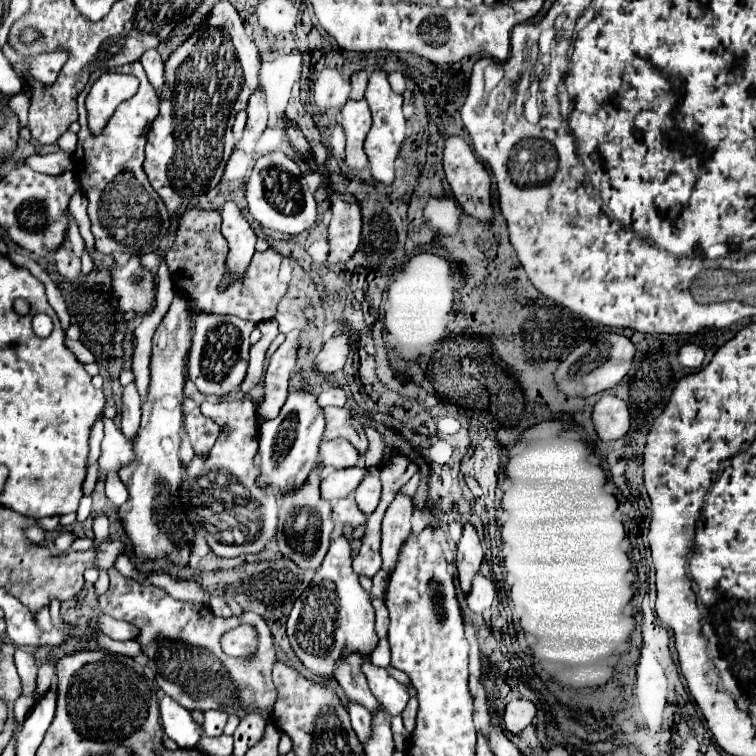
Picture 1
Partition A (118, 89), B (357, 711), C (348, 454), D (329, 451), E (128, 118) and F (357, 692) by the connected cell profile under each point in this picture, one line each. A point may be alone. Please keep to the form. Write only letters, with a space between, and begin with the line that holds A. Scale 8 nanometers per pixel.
A
B
C D
E
F

